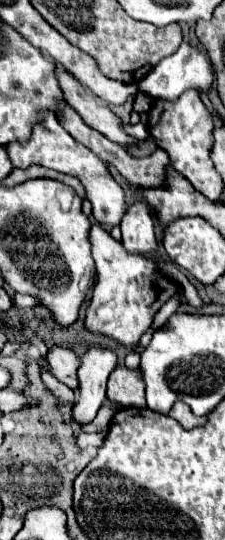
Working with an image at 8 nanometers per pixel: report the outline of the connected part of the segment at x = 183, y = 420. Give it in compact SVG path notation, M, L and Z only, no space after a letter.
M175 403L169 411L169 417L173 417L183 429L193 429L197 425L203 425L207 423L207 417L197 417L189 411L189 407L185 403Z

